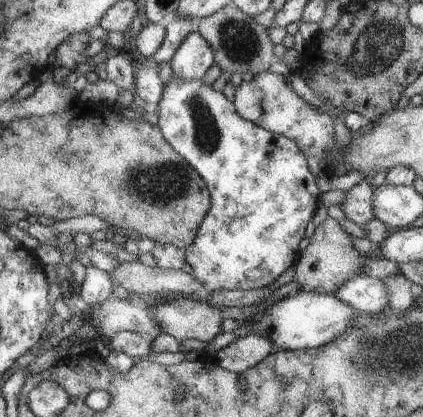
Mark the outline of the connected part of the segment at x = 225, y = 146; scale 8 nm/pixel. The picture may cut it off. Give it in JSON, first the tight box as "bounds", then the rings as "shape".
{"bounds":[154,76,318,293],"shape":[[[172,76],[166,84],[164,84],[164,90],[162,90],[162,100],[158,102],[154,111],[158,116],[158,126],[163,131],[163,135],[166,137],[168,144],[172,145],[172,148],[176,149],[176,152],[180,153],[180,156],[184,157],[184,160],[188,161],[188,164],[192,165],[192,168],[199,172],[199,175],[207,183],[207,188],[210,190],[211,195],[211,210],[204,216],[203,224],[199,227],[199,232],[196,234],[194,243],[190,246],[186,246],[184,251],[184,260],[186,264],[189,264],[192,268],[190,276],[194,276],[196,282],[202,284],[202,293],[218,292],[219,290],[234,290],[240,289],[244,291],[258,290],[269,286],[276,282],[276,278],[286,272],[290,266],[294,266],[296,258],[298,258],[298,242],[304,238],[304,230],[306,230],[306,224],[311,224],[314,212],[318,210],[318,186],[316,186],[316,178],[312,176],[312,172],[308,170],[308,164],[306,164],[306,158],[304,154],[300,152],[299,145],[296,141],[289,139],[285,136],[276,135],[275,133],[268,132],[267,129],[262,128],[260,125],[254,124],[252,121],[244,120],[243,117],[236,112],[235,103],[228,100],[226,95],[220,91],[216,91],[213,88],[214,84],[205,84],[204,78],[198,78],[198,80],[184,80],[184,78],[176,78]]]}

